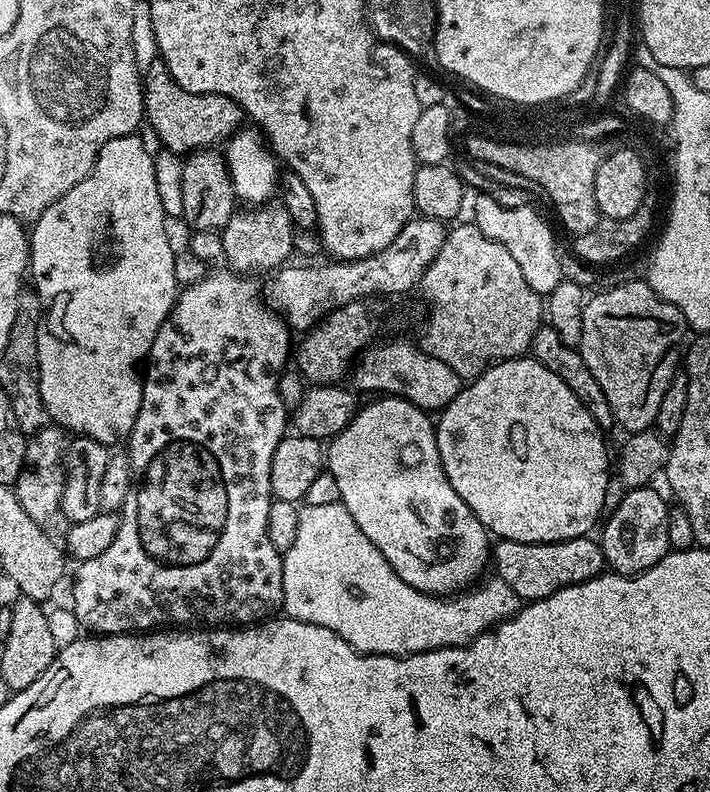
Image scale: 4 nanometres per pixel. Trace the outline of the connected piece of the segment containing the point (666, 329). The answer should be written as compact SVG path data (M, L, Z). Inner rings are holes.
M647 279L627 281L625 284L605 287L597 296L589 295L584 302L582 314L582 342L579 346L581 358L590 366L590 374L602 386L606 402L610 402L612 419L625 428L625 433L647 432L655 425L662 394L677 375L682 360L682 345L685 343L684 314L673 304L666 302L649 285Z

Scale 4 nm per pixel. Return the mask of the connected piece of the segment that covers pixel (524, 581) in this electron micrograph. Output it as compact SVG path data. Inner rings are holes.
M588 536L549 544L523 544L497 539L490 552L490 560L494 568L496 564L495 575L499 580L506 582L506 586L510 586L510 590L514 590L514 594L518 594L524 602L544 600L566 586L581 584L601 575L606 568L604 551L595 539Z

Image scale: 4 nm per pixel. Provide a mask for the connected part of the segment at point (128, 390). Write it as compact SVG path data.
M133 134L130 136L123 136L122 138L110 138L110 142L106 142L106 146L102 146L102 150L98 154L98 158L94 162L94 166L90 170L90 174L86 174L86 178L82 178L82 182L78 182L78 186L74 186L74 190L66 190L66 194L62 194L62 198L58 198L58 202L54 202L50 206L46 206L46 210L40 217L34 221L30 228L30 280L34 285L34 291L41 301L47 302L43 309L40 318L40 329L38 330L38 366L40 367L40 393L42 394L42 402L45 410L48 411L48 419L53 425L59 426L69 433L79 434L81 436L88 436L92 440L98 441L100 444L107 444L109 446L116 446L119 442L127 441L128 435L132 433L134 422L138 418L138 410L142 406L142 390L144 385L142 383L142 365L147 361L148 352L152 349L154 338L158 334L158 330L162 326L162 322L172 313L172 307L176 305L176 298L178 295L178 283L175 278L175 260L177 253L172 250L172 244L168 241L168 228L166 217L162 210L162 202L158 199L158 182L154 182L154 162L153 155L148 153L139 135Z

